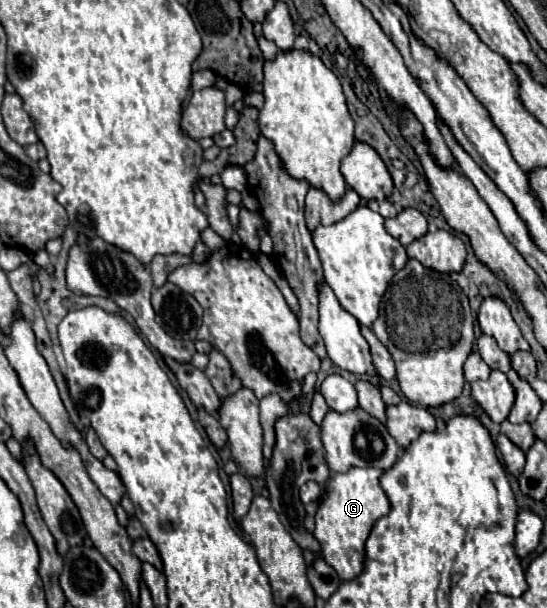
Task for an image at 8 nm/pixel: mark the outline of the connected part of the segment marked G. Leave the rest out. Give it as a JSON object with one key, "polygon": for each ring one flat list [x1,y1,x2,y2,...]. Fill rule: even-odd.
{"polygon":[[350,468,344,474,334,474,322,494,320,506,316,510,316,530,314,538,320,544,322,558,338,572,342,580,352,580,362,572,364,566,364,542,380,516,390,512,390,502,382,494,380,486,382,472,378,468]]}

